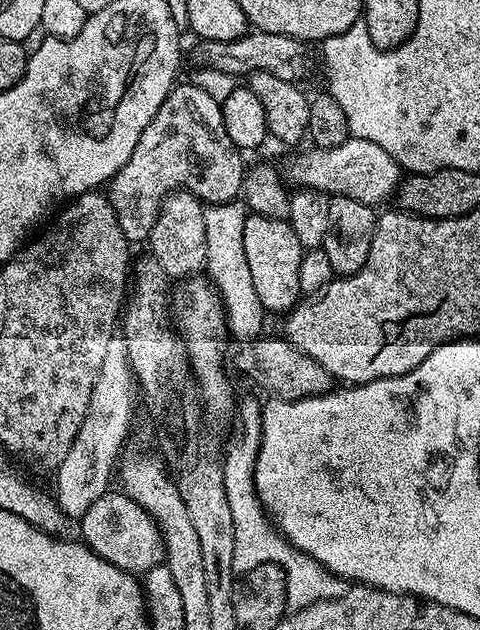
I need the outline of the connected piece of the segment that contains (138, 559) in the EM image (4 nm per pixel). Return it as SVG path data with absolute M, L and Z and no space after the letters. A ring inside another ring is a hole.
M108 490L101 494L85 510L77 526L83 531L82 543L117 566L132 574L142 574L153 570L153 566L164 563L167 551L163 545L163 535L157 522L133 498L124 495L121 490Z

